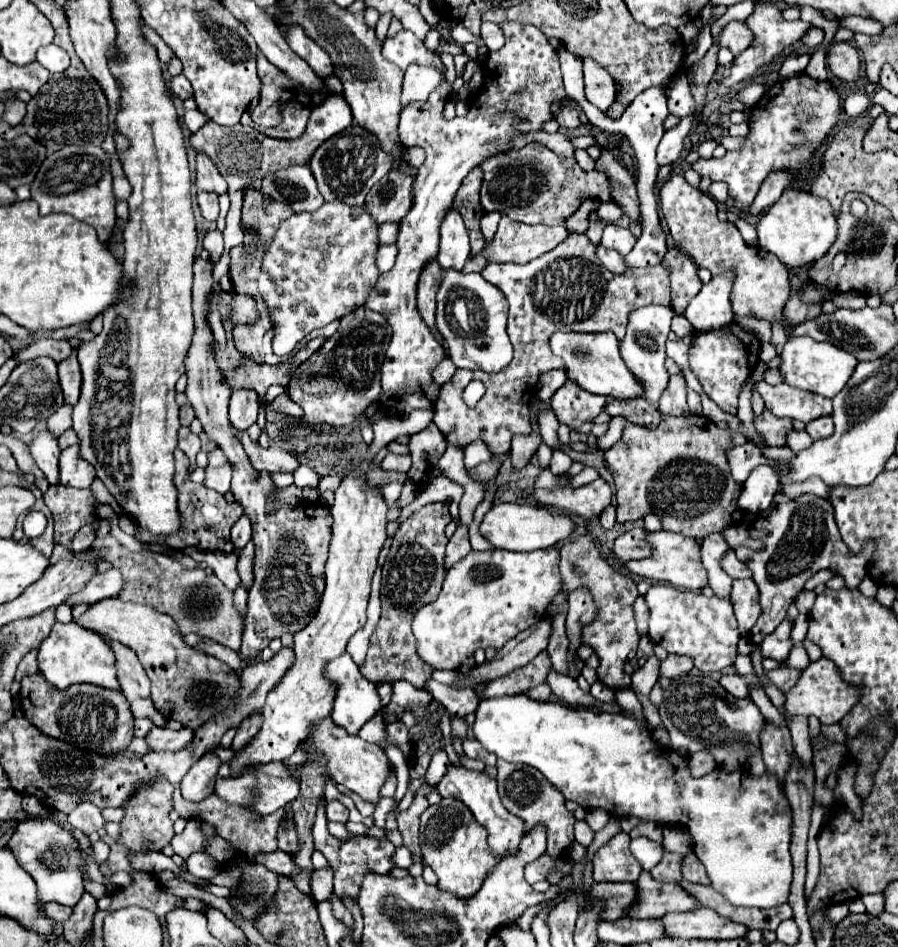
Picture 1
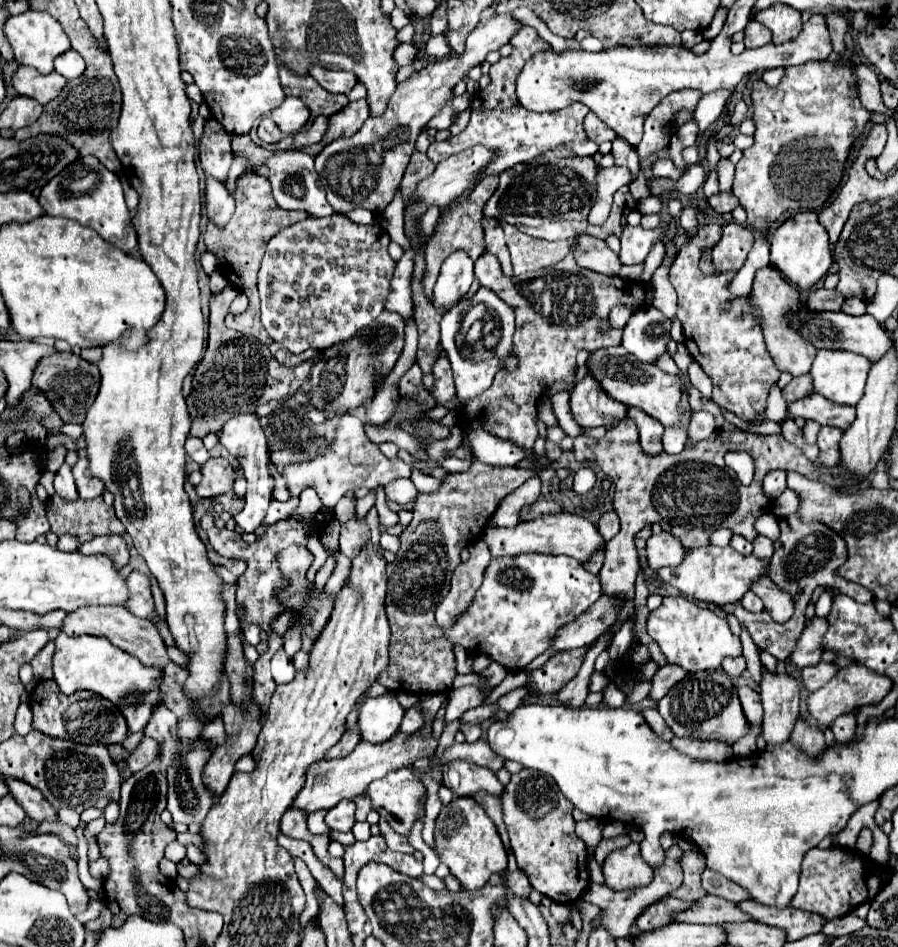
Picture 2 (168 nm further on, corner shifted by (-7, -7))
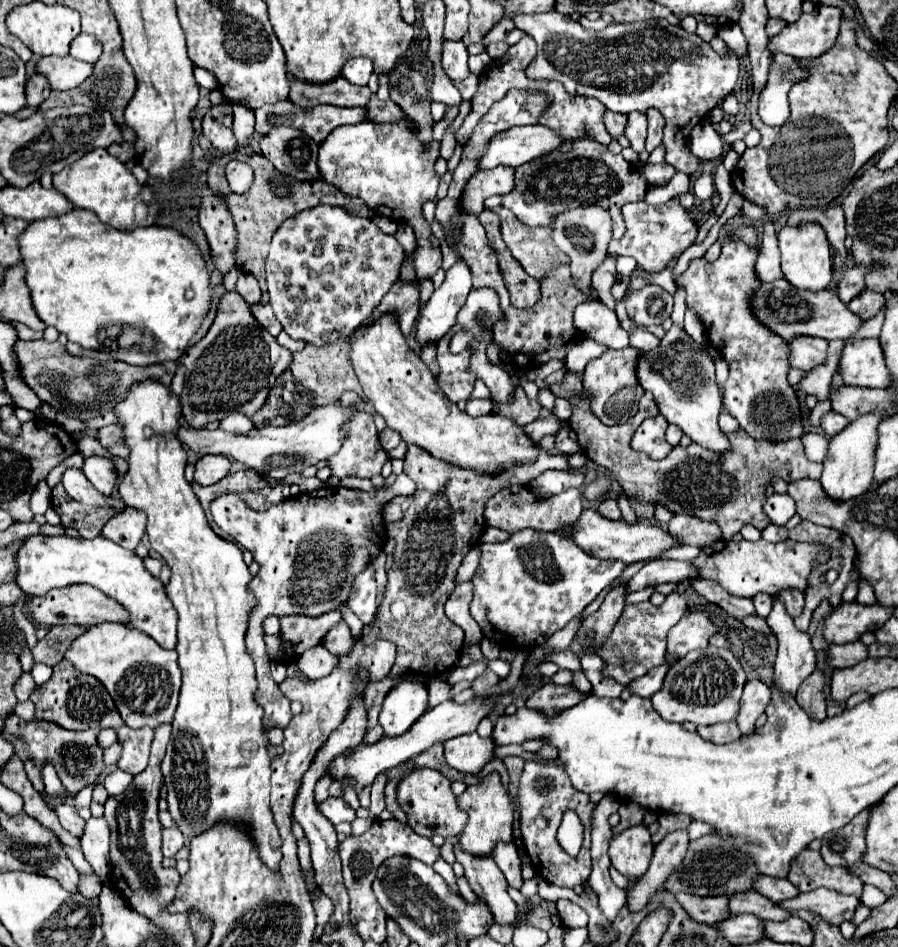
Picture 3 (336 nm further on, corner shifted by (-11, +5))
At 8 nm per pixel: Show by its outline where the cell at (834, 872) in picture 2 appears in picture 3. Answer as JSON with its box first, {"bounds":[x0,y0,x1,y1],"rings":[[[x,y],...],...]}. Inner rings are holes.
{"bounds":[788,848,862,894],"rings":[[[806,848],[792,860],[788,880],[800,892],[812,892],[816,888],[828,888],[840,894],[862,894],[862,880],[846,866],[828,866],[820,852]]]}

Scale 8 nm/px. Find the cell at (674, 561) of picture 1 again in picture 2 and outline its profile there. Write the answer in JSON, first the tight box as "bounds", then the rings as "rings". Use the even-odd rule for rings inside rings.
{"bounds":[658,546,770,606],"rings":[[[704,546],[704,548],[688,550],[680,566],[660,568],[658,574],[666,584],[678,588],[684,596],[722,606],[722,604],[740,602],[742,596],[752,588],[752,584],[756,584],[762,576],[768,576],[768,568],[770,568],[770,560],[760,560],[752,554],[750,556],[738,554],[732,546],[726,548]]]}

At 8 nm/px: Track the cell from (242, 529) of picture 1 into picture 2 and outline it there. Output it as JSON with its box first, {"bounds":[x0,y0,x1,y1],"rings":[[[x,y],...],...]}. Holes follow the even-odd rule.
{"bounds":[218,414,274,532],"rings":[[[240,414],[240,416],[234,416],[230,418],[224,428],[220,430],[218,434],[220,438],[220,444],[232,454],[236,456],[236,460],[240,462],[242,470],[244,470],[244,476],[248,480],[248,490],[246,490],[246,506],[240,514],[234,516],[236,524],[244,530],[244,532],[254,532],[266,512],[268,512],[268,506],[270,506],[270,500],[272,500],[272,488],[274,488],[274,478],[268,474],[268,462],[270,462],[270,452],[268,452],[268,446],[266,446],[266,436],[264,436],[264,430],[258,422],[256,416],[252,414]]]}

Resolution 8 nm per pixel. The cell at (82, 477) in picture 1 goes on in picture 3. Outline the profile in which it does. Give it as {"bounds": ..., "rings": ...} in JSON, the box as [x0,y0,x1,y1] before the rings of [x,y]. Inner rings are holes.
{"bounds":[82,456,116,496],"rings":[[[102,456],[84,458],[82,472],[86,474],[86,478],[92,482],[92,486],[98,492],[102,492],[106,496],[112,494],[114,484],[116,484],[116,472],[114,472],[114,466],[108,458],[102,458]]]}

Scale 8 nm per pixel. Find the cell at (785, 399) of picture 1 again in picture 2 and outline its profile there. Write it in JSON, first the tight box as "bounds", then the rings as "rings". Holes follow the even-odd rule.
{"bounds":[788,394,856,430],"rings":[[[820,394],[806,396],[788,406],[788,416],[802,416],[804,420],[816,420],[820,426],[836,426],[846,430],[856,418],[856,408],[836,404]]]}

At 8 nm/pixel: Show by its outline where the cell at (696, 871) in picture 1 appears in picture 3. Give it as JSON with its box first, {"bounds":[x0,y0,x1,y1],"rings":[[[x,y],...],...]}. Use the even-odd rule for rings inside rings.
{"bounds":[752,876,798,902],"rings":[[[758,876],[754,880],[752,888],[756,892],[760,892],[762,896],[770,898],[772,902],[788,900],[788,898],[794,898],[798,894],[798,888],[792,882],[788,882],[788,880],[776,880],[776,878],[770,878],[770,876]]]}

